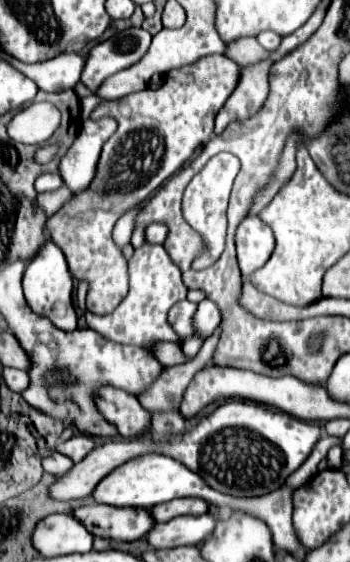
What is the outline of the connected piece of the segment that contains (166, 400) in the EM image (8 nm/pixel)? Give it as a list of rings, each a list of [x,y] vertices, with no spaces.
[[[221,325],[213,331],[211,337],[207,337],[207,341],[203,343],[201,351],[197,353],[197,357],[193,361],[189,361],[185,365],[175,365],[175,367],[163,367],[159,377],[141,395],[137,395],[141,407],[147,411],[177,409],[181,403],[183,389],[187,387],[189,379],[193,379],[193,375],[199,369],[203,369],[205,365],[211,363],[219,337],[221,337]]]

